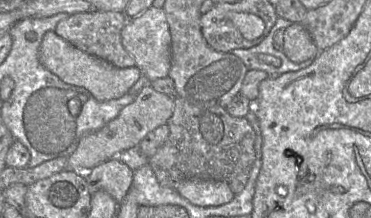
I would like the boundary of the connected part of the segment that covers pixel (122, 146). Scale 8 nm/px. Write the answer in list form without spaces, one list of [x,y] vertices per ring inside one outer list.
[[[150,83],[145,85],[134,101],[125,106],[116,118],[101,129],[89,132],[80,139],[77,149],[68,157],[68,167],[65,170],[88,171],[122,151],[139,145],[150,131],[167,124],[173,110],[174,97],[157,92]]]

